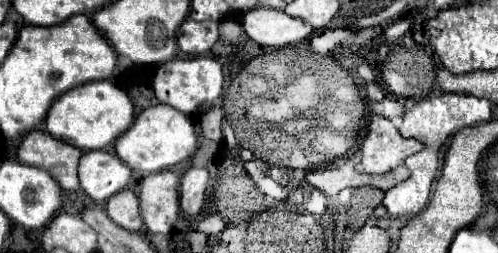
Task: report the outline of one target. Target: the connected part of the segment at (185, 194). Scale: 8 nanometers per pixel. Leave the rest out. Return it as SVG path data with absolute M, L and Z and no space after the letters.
M190 168L180 186L180 206L184 214L198 216L204 208L204 196L208 188L208 170L206 168Z

